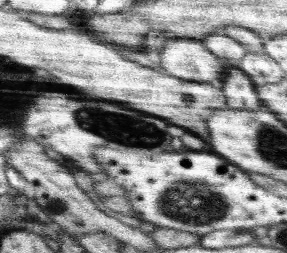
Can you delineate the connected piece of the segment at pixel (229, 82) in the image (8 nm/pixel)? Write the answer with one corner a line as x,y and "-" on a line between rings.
236,66
230,68
227,75
219,83
227,105
232,109
258,109
261,102
256,95
257,86
249,79
249,75

